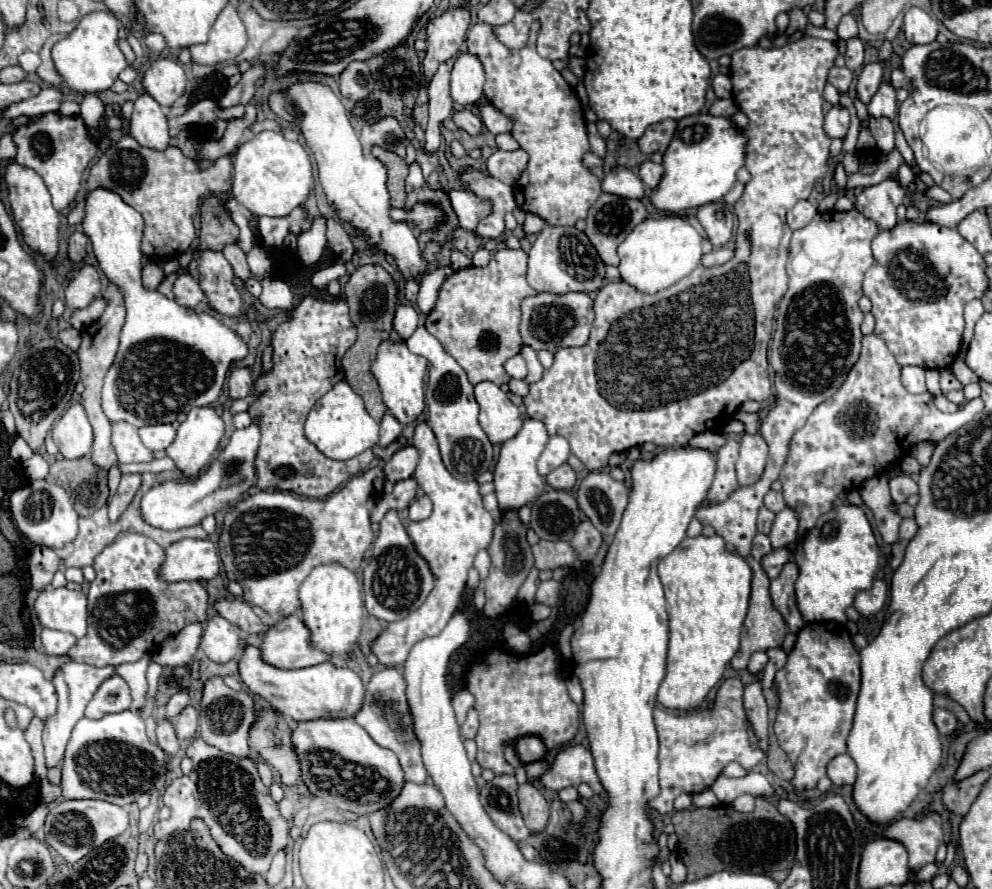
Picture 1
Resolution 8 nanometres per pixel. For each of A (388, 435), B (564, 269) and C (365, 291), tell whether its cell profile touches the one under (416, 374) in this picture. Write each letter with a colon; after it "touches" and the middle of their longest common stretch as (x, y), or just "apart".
A: touches (395, 417)
B: apart
C: touches (375, 377)

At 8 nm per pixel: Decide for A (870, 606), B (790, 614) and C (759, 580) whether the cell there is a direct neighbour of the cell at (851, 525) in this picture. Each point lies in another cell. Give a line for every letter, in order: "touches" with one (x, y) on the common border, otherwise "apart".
A: touches (864, 589)
B: touches (795, 593)
C: apart

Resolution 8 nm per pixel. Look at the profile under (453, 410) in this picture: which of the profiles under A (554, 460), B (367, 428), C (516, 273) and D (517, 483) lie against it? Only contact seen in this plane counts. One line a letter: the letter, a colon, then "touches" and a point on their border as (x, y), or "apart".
A: apart
B: apart
C: touches (448, 353)
D: touches (493, 460)

